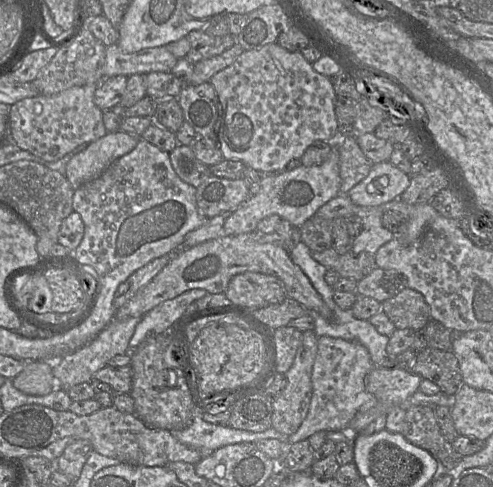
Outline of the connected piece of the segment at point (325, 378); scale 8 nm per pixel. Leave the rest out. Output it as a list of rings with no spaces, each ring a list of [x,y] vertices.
[[[318,337],[317,354],[311,375],[312,397],[308,413],[295,433],[283,437],[282,453],[273,461],[279,467],[284,467],[290,446],[308,440],[318,431],[347,431],[349,423],[359,409],[371,399],[371,394],[365,389],[365,378],[374,367],[367,348],[362,344],[342,338]]]

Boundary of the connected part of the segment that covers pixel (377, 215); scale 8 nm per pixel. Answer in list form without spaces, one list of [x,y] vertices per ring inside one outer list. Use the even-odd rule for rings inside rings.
[[[374,207],[363,218],[363,230],[354,239],[352,252],[376,254],[378,249],[394,238],[394,234],[382,225],[383,212]]]

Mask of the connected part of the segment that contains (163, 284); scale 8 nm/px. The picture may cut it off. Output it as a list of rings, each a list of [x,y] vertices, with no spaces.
[[[255,232],[221,237],[190,248],[179,249],[170,256],[167,265],[147,285],[116,310],[114,320],[142,317],[162,302],[192,289],[204,289],[211,294],[225,293],[232,277],[243,272],[276,276],[283,282],[287,297],[297,301],[306,310],[313,310],[326,319],[332,318],[331,310],[301,268],[292,261],[284,245],[259,242]]]

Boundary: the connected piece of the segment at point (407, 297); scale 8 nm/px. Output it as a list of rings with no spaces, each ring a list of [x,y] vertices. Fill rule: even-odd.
[[[409,287],[382,303],[382,311],[396,329],[418,331],[430,321],[430,309],[423,295]]]

